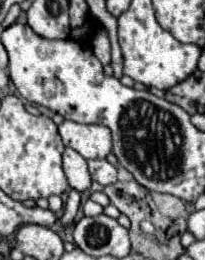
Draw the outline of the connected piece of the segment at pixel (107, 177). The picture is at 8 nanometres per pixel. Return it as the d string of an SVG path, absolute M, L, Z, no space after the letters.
M92 159L88 161L88 169L94 181L100 185L112 185L116 183L116 167L110 165L106 159Z

